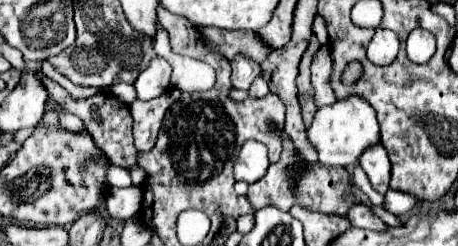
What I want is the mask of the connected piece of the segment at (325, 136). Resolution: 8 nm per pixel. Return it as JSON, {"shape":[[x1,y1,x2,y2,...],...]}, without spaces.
{"shape":[[348,97,348,99,336,101,330,107,318,109,308,129,308,143,312,143,312,147,316,149,318,161,322,165,356,167,358,157,378,141,380,141,380,131,378,131,376,111,362,97]]}

